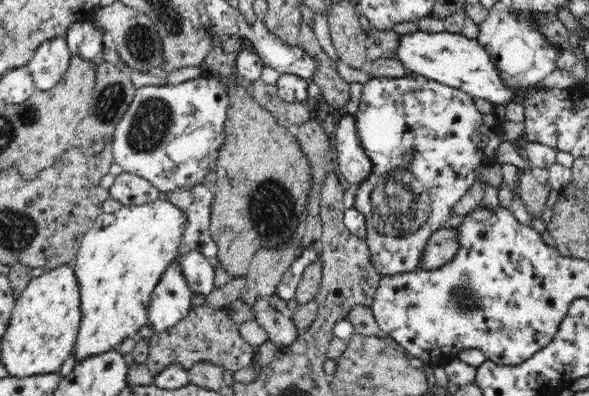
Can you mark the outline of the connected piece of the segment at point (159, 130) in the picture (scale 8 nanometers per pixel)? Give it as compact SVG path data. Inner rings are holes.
M202 74L198 79L190 79L179 85L148 85L140 87L126 113L116 125L113 135L112 153L114 161L122 165L128 173L139 175L152 182L165 195L176 188L189 188L202 184L206 174L214 167L216 155L224 143L224 127L230 99L227 84L219 75Z

